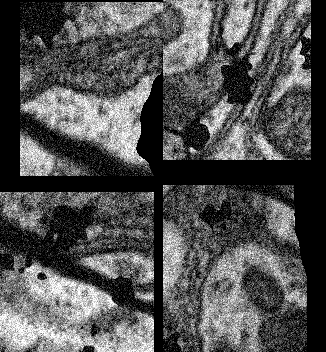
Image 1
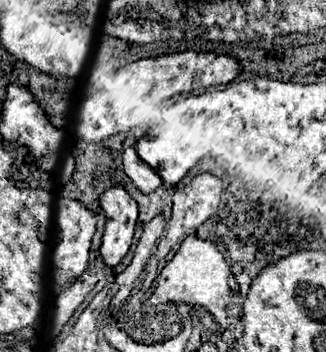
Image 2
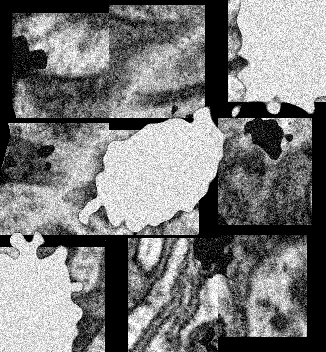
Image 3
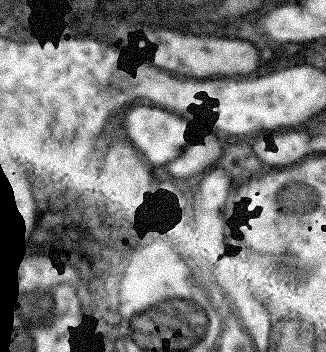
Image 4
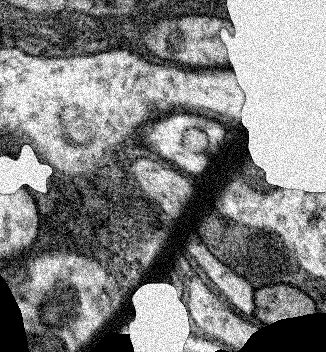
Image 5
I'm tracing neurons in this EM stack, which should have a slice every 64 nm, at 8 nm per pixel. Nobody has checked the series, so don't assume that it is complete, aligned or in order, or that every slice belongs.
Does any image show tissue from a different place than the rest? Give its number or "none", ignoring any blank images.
none

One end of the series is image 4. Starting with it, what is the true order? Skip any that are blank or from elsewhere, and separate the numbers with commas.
4, 5, 1, 2, 3

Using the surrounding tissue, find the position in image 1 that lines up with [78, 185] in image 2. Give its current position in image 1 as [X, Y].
[47, 348]

